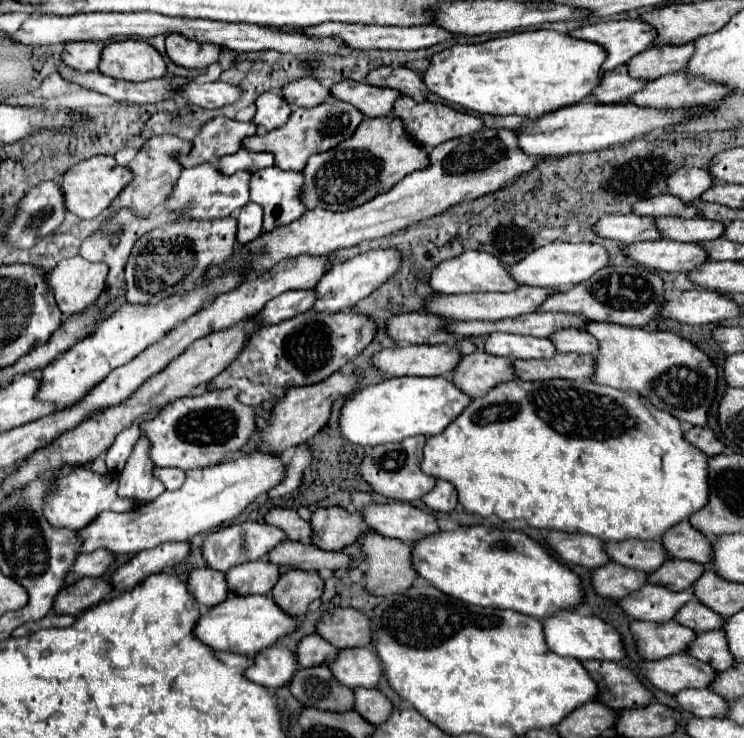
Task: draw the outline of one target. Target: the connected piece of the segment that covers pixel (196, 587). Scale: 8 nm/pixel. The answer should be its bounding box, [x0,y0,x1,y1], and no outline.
[187,567,229,607]

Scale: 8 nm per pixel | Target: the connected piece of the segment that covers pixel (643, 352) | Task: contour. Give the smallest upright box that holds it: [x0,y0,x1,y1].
[587,323,717,425]

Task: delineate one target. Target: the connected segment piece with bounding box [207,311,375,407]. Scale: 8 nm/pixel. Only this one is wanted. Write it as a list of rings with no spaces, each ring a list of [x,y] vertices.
[[[355,311],[301,313],[289,321],[281,321],[281,325],[259,329],[259,333],[245,343],[239,357],[221,375],[207,383],[207,391],[237,387],[237,399],[251,407],[257,407],[267,399],[281,399],[289,387],[313,385],[339,371],[371,343],[373,333],[373,321]]]

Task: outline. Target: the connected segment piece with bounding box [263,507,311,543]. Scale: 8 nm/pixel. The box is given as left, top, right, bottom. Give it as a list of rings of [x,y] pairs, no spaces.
[[[271,509],[265,517],[263,517],[263,523],[267,525],[273,525],[281,531],[285,531],[287,539],[291,541],[299,541],[299,543],[309,543],[309,537],[311,537],[311,525],[309,521],[303,521],[297,511],[293,509]]]

